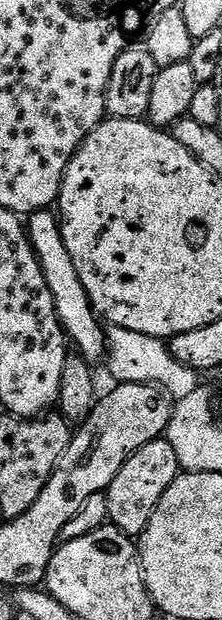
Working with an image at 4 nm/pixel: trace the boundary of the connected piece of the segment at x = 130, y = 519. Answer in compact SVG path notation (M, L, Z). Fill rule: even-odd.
M164 437L157 438L151 444L143 444L143 448L132 454L123 468L119 468L119 476L111 480L109 489L105 491L111 525L134 540L140 539L147 524L151 524L155 508L159 508L159 500L163 500L163 492L171 488L180 473L179 459Z

